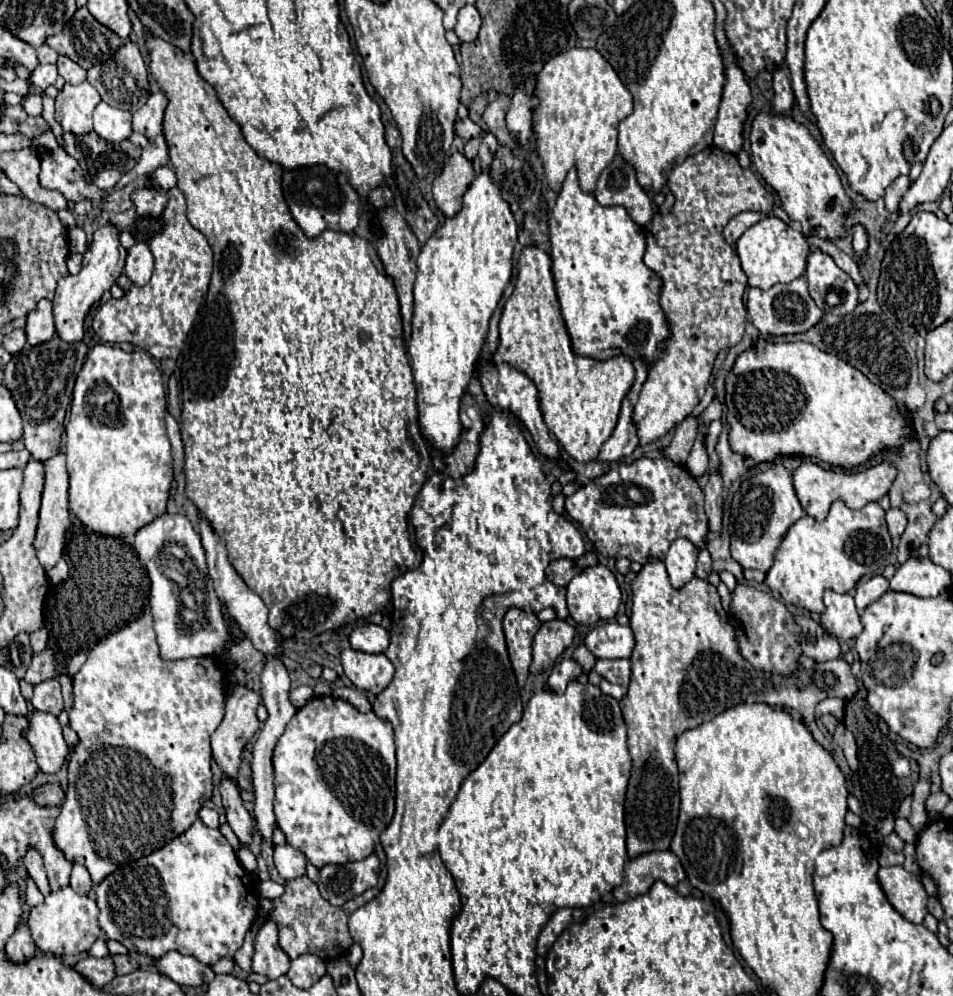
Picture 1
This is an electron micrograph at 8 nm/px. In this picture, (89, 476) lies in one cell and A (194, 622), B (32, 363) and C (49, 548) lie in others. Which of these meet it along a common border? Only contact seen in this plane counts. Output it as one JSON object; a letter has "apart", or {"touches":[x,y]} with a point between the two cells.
{"A":{"touches":[146,524]},"B":{"touches":[70,403]},"C":{"touches":[68,479]}}

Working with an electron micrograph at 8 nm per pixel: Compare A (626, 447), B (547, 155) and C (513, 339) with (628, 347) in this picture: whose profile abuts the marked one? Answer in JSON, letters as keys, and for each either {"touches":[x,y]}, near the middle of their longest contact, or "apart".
{"A":{"touches":[643,361]},"B":{"touches":[577,181]},"C":{"touches":[566,327]}}

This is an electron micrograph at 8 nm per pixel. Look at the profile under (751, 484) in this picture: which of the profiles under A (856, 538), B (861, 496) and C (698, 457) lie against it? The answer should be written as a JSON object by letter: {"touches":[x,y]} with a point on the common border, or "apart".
{"A":{"touches":[782,540]},"B":{"touches":[796,495]},"C":"apart"}

